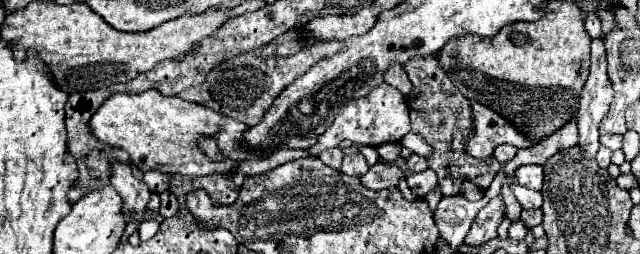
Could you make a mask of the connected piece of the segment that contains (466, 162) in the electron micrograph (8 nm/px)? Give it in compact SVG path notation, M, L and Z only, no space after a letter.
M415 58L415 62L409 62L409 66L405 66L405 72L409 74L409 80L413 84L413 90L407 96L407 104L411 110L411 130L433 148L431 156L427 156L427 164L439 176L439 190L445 196L463 194L465 182L479 186L479 190L487 190L501 164L493 156L471 158L465 150L467 140L473 136L471 102L451 84L437 58Z

